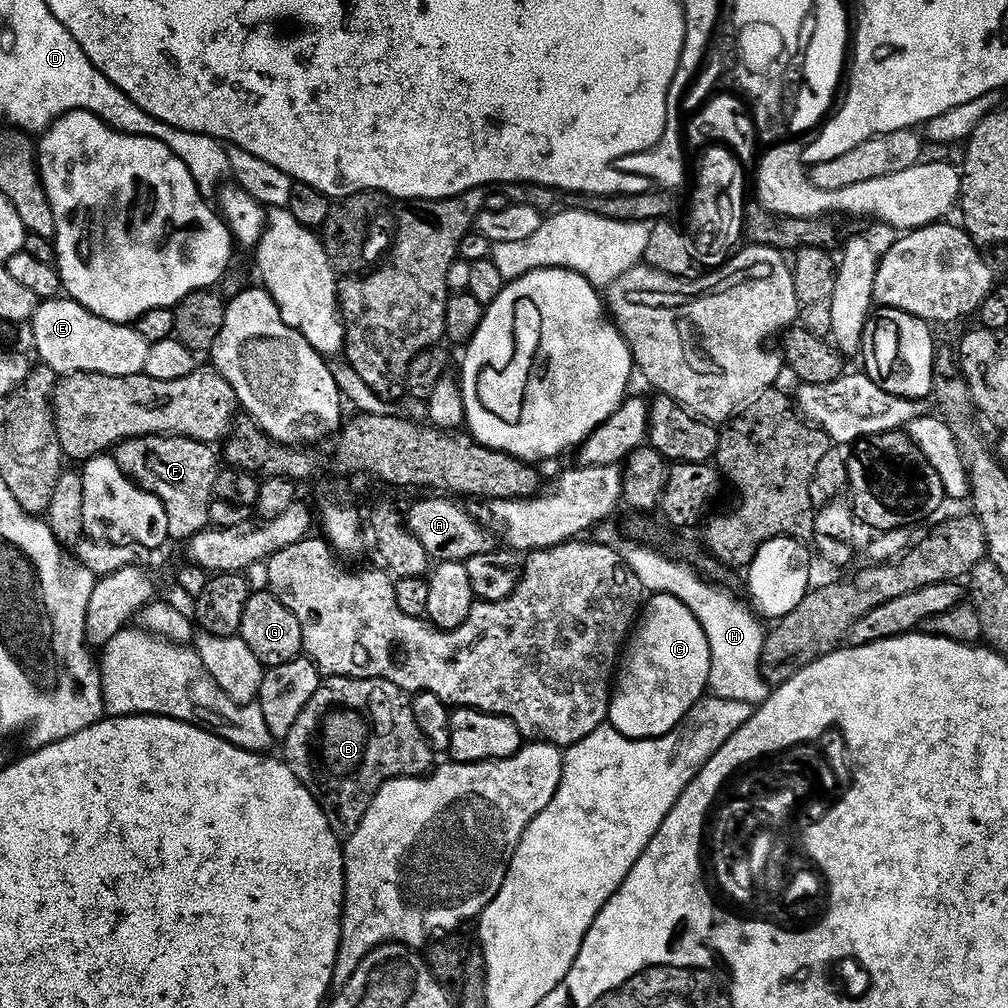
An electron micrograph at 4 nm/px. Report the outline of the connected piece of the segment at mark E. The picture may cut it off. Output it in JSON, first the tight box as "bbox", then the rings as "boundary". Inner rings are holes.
{"bbox":[30,298,150,378],"boundary":[[[57,298],[43,301],[32,315],[30,327],[32,327],[32,340],[36,343],[36,352],[40,355],[39,363],[55,372],[57,377],[63,378],[75,372],[93,372],[107,376],[139,376],[146,366],[146,354],[150,346],[146,338],[142,338],[142,334],[136,332],[135,327],[98,318],[74,299]]]}

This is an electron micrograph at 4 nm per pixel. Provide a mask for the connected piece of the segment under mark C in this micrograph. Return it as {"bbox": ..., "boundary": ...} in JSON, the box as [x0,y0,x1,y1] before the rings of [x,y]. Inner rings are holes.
{"bbox":[607,593,710,740],"boundary":[[[668,593],[649,595],[614,676],[607,723],[628,740],[654,740],[664,736],[677,728],[685,714],[704,699],[710,664],[710,643],[695,614]],[[667,680],[672,688],[684,688],[681,704],[664,704]]]}

